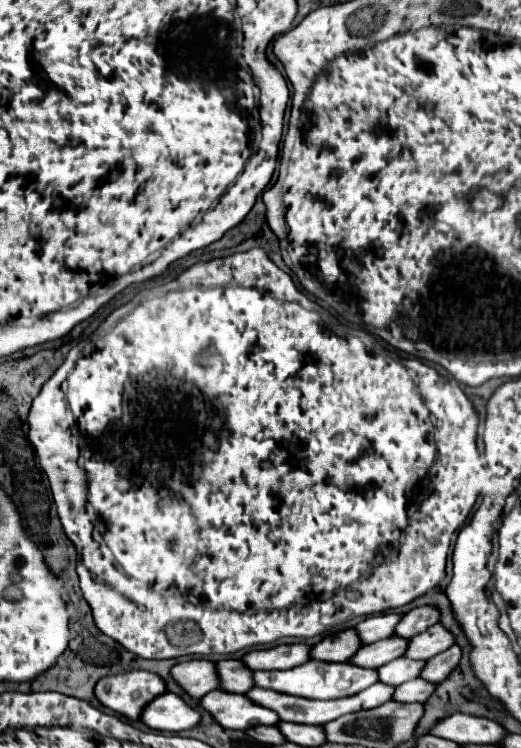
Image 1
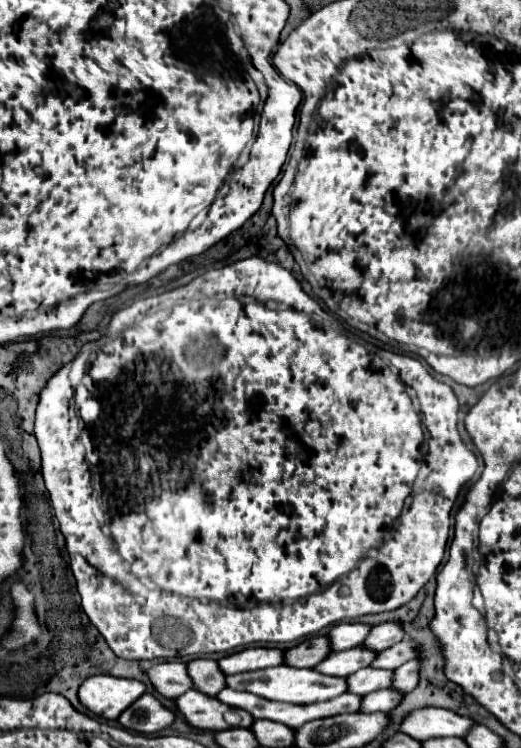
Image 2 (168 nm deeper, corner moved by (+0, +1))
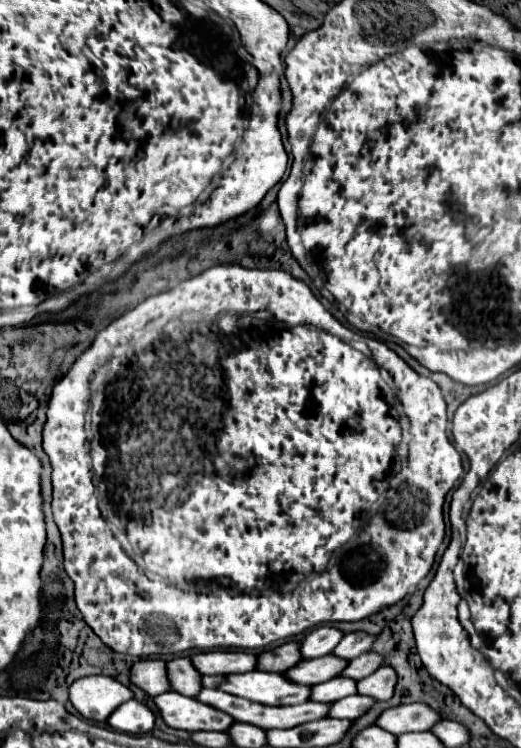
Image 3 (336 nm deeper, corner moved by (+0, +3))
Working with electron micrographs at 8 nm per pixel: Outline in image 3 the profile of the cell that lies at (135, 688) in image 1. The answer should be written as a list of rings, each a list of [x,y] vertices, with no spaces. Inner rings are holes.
[[[93,675],[77,679],[69,687],[73,707],[93,721],[107,721],[107,717],[125,701],[133,699],[133,691],[113,677]]]

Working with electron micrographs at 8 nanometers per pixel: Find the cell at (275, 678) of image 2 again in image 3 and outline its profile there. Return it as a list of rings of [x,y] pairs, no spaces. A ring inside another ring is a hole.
[[[259,669],[229,677],[203,675],[205,687],[223,689],[225,693],[247,697],[263,705],[299,705],[311,699],[311,685],[299,685],[283,673],[263,673]]]

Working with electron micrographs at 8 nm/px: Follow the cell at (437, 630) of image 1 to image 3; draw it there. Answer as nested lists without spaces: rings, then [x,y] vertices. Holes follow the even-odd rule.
[[[363,653],[361,657],[349,661],[347,669],[341,675],[359,681],[359,679],[375,673],[375,669],[379,669],[381,665],[383,665],[383,657],[379,657],[379,653]]]

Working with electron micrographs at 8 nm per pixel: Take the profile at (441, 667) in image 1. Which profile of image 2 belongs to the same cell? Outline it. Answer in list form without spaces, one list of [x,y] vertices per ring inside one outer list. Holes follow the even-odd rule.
[[[407,661],[403,663],[401,667],[397,667],[393,671],[393,681],[391,681],[391,687],[395,691],[401,691],[401,693],[407,693],[407,691],[413,691],[415,689],[415,683],[419,679],[419,665],[413,661]]]

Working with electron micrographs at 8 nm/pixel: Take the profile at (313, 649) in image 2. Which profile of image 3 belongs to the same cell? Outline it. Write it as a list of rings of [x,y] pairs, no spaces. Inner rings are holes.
[[[289,641],[283,643],[271,651],[265,651],[257,659],[257,669],[263,671],[273,671],[273,673],[285,673],[291,667],[295,667],[303,657],[299,653],[299,641]]]

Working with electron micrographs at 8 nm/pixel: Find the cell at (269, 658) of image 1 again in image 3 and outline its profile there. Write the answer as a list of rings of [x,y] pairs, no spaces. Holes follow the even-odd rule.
[[[207,651],[191,655],[193,665],[203,675],[231,675],[255,669],[257,657],[245,651]]]

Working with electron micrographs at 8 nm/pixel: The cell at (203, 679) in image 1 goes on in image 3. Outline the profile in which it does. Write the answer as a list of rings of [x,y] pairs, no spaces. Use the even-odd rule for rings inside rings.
[[[161,659],[137,661],[131,667],[131,681],[151,697],[171,691],[171,683],[167,681],[167,667],[165,667],[165,661]]]

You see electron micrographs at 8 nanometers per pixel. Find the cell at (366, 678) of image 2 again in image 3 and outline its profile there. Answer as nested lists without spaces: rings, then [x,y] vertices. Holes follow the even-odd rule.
[[[335,677],[327,683],[319,683],[313,687],[313,695],[311,699],[313,701],[329,701],[329,703],[335,703],[343,697],[349,697],[353,693],[357,693],[355,689],[357,681],[351,679],[351,677]]]

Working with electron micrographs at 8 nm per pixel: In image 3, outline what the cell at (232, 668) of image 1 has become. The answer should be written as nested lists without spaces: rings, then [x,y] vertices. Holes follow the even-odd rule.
[[[177,657],[167,663],[171,689],[177,693],[183,693],[187,697],[197,697],[197,693],[203,689],[201,685],[201,673],[191,665],[191,657]]]

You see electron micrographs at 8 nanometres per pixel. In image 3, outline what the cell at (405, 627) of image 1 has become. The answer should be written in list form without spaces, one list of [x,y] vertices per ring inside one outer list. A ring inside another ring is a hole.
[[[355,631],[355,633],[347,633],[343,637],[343,641],[335,647],[335,655],[337,657],[343,657],[347,661],[363,655],[363,653],[369,653],[371,651],[371,645],[375,641],[377,635],[371,635],[371,633],[365,633],[365,631]]]

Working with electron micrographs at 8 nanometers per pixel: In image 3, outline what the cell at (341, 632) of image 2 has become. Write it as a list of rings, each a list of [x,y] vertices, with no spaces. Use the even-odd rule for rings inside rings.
[[[323,625],[313,629],[301,643],[301,653],[303,659],[315,659],[315,657],[323,657],[333,653],[335,645],[339,645],[339,639],[343,639],[345,633],[341,629]]]

